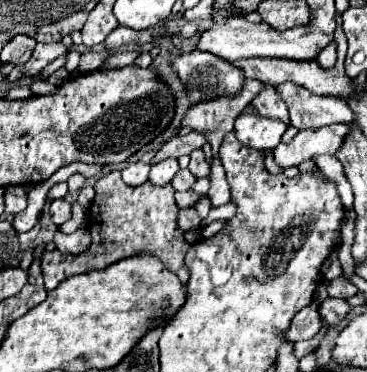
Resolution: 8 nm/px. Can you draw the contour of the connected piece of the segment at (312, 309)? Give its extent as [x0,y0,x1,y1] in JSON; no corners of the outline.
[289,301,323,341]

